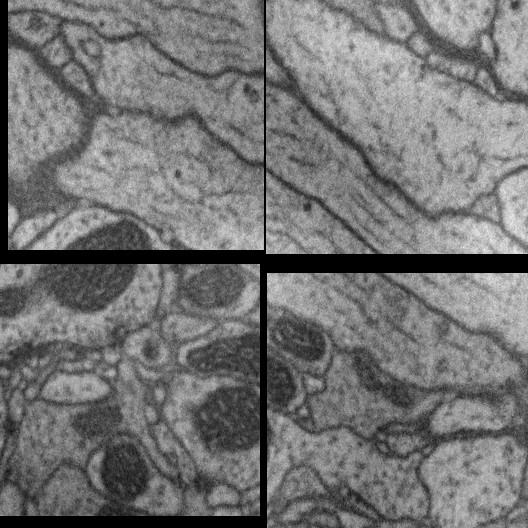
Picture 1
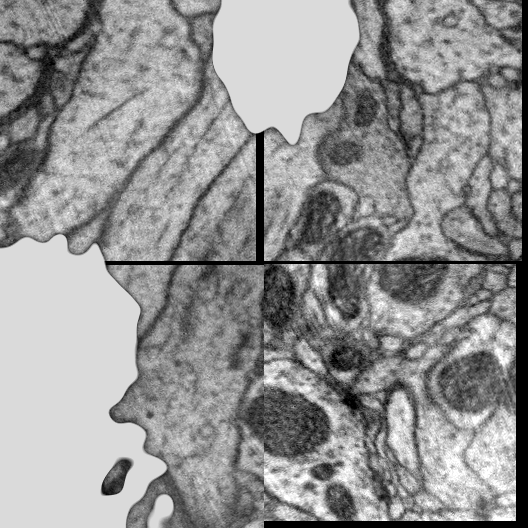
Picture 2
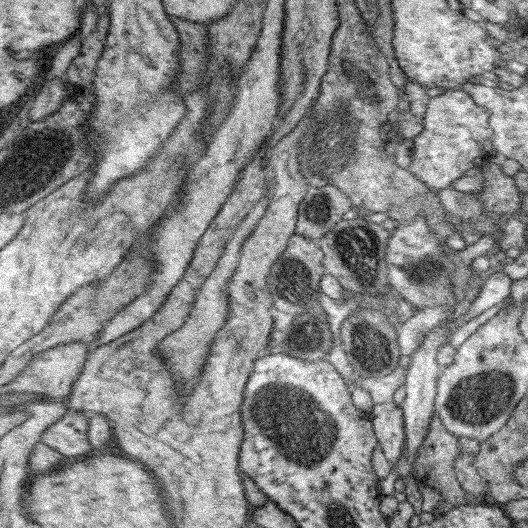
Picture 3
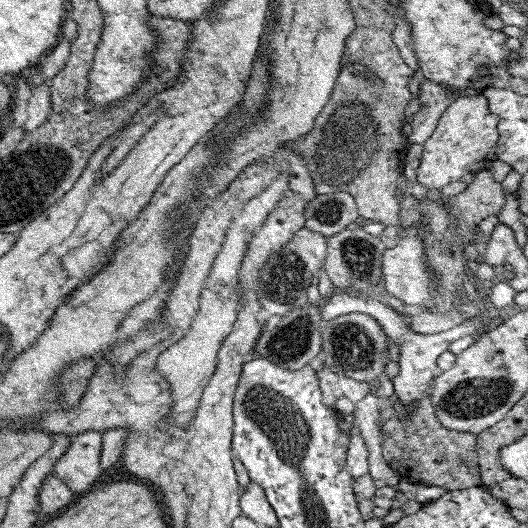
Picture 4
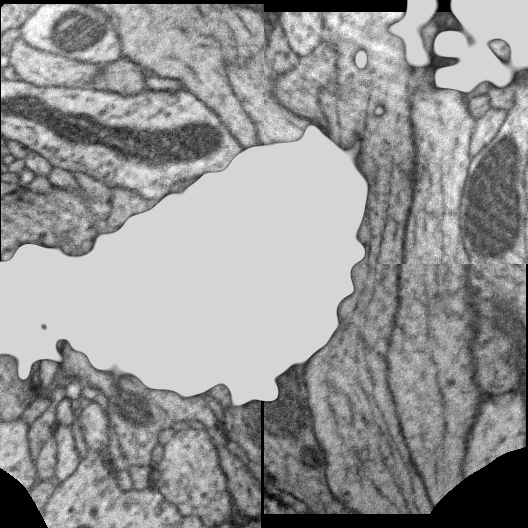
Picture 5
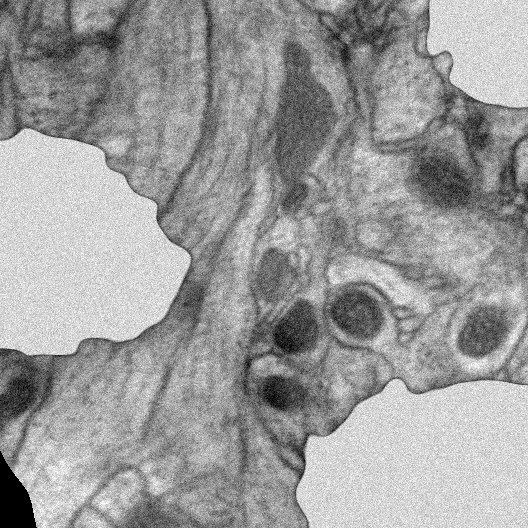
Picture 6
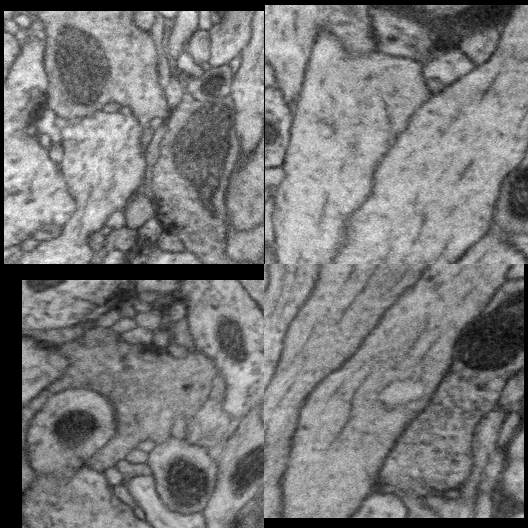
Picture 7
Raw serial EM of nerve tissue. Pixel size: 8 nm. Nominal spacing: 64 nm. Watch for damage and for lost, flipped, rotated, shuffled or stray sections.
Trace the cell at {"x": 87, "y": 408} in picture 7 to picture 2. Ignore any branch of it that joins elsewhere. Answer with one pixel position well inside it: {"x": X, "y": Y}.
{"x": 466, "y": 386}

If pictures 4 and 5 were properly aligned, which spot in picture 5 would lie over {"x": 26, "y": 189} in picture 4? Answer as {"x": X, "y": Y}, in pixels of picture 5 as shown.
{"x": 487, "y": 197}

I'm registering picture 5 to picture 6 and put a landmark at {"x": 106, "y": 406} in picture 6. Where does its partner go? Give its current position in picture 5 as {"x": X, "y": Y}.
{"x": 357, "y": 101}

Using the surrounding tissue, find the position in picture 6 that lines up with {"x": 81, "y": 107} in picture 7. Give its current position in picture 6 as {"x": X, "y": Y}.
{"x": 431, "y": 138}

